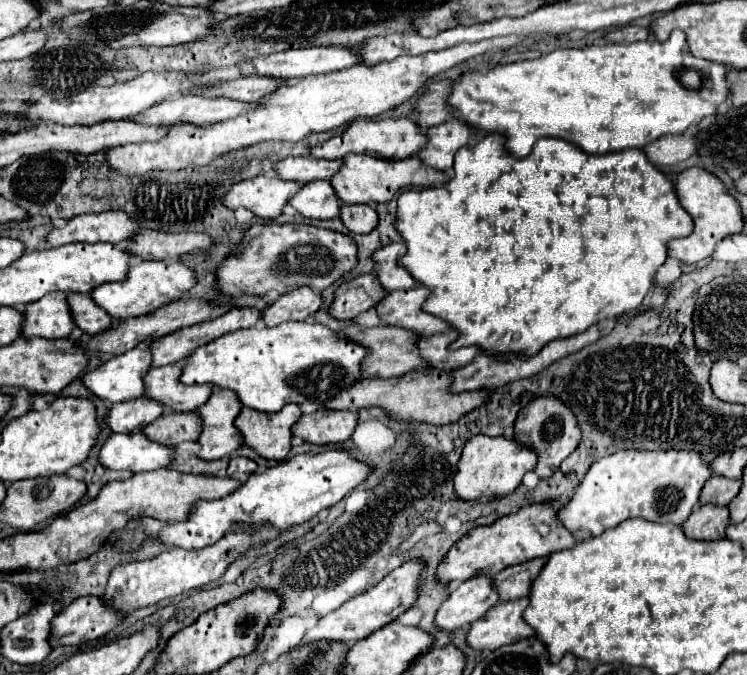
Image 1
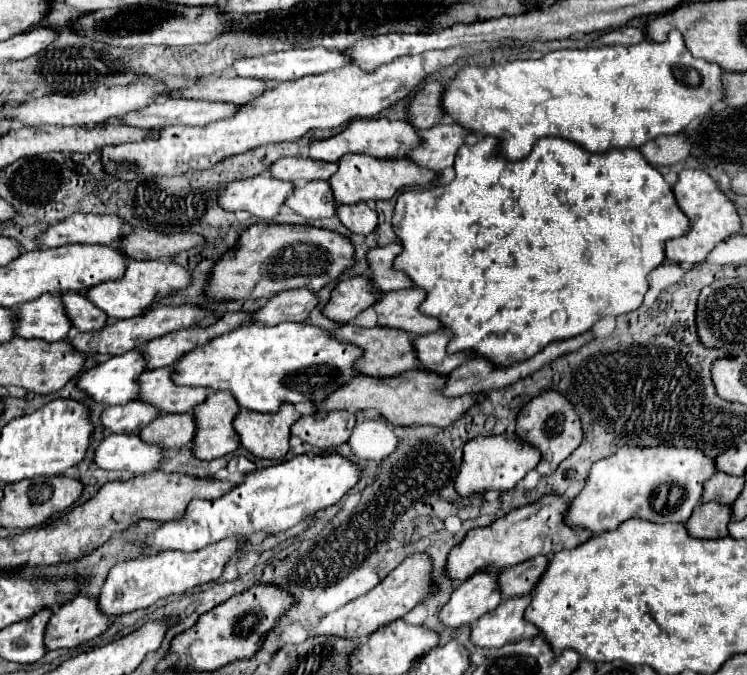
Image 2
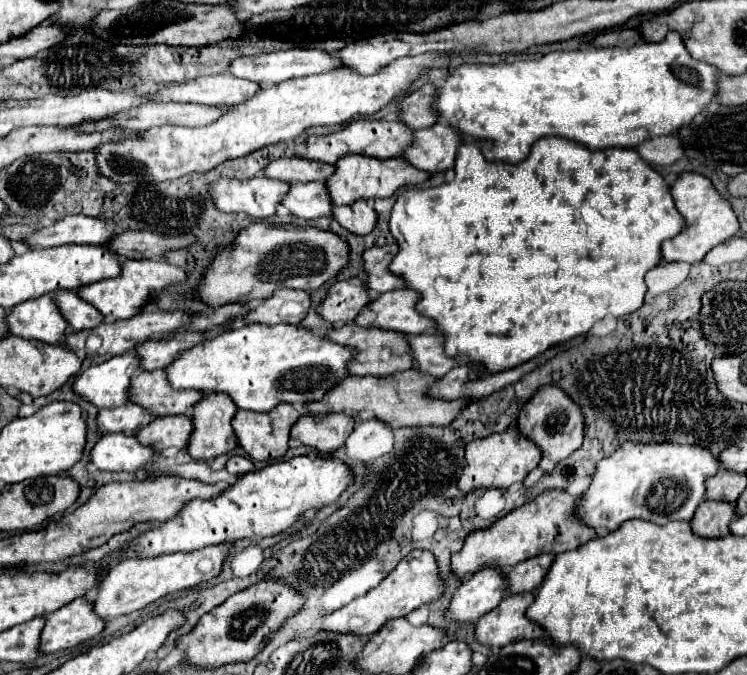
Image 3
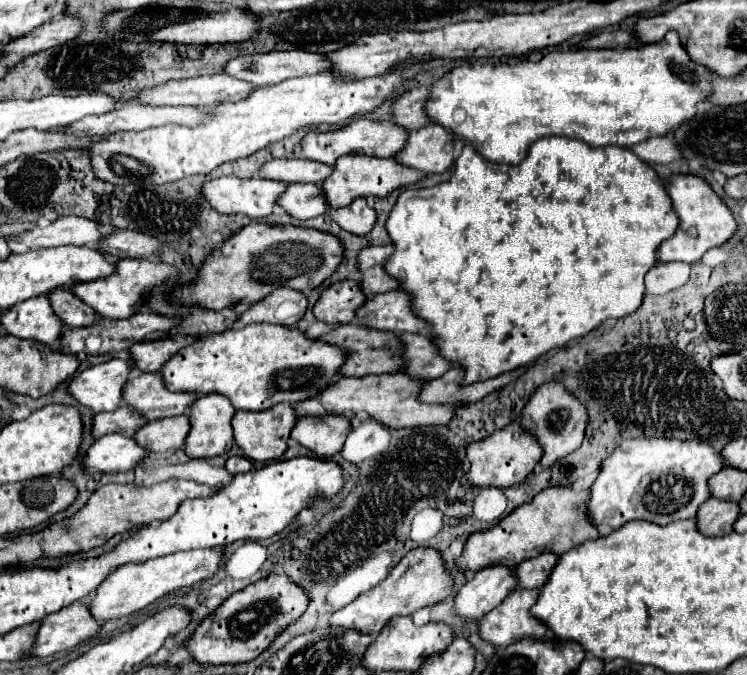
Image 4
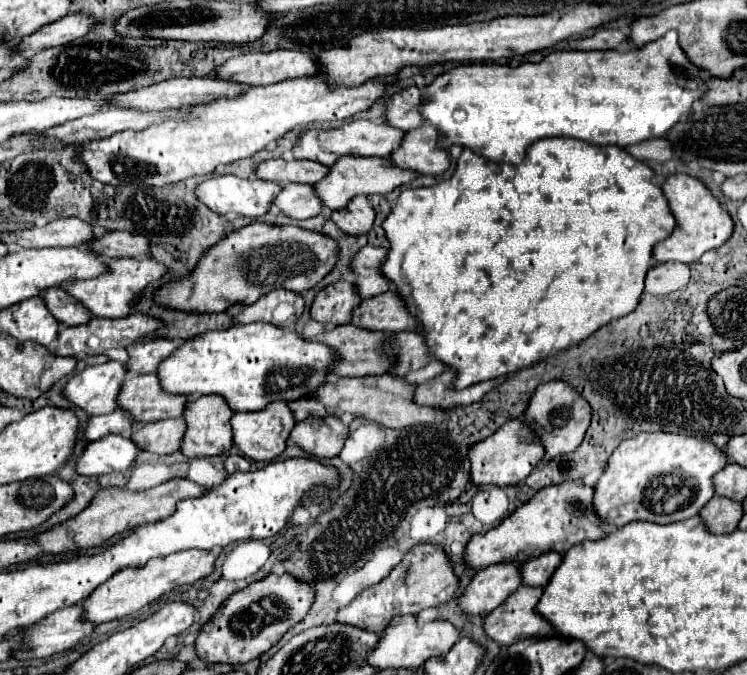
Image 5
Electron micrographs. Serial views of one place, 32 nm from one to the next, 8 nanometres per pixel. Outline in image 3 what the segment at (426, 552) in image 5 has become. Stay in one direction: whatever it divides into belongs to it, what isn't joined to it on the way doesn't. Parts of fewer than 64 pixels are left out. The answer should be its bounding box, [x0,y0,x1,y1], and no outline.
[322,550,446,636]

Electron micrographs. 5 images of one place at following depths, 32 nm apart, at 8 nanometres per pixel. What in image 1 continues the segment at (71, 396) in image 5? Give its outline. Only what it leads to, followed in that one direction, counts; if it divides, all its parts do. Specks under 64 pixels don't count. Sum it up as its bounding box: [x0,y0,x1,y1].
[82,344,150,404]

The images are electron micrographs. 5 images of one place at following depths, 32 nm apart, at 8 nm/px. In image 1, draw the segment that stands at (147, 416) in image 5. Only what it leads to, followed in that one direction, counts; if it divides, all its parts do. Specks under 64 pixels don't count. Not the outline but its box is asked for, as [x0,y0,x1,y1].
[144,364,212,412]

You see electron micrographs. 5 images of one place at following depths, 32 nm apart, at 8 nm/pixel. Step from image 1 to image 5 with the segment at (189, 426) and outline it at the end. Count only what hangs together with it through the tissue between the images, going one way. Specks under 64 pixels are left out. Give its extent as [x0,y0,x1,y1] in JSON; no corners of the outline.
[132,418,186,454]

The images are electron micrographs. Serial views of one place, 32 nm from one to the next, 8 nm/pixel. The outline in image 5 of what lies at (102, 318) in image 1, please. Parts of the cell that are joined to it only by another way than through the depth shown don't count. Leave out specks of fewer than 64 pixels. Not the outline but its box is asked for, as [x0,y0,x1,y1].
[40,288,90,326]

